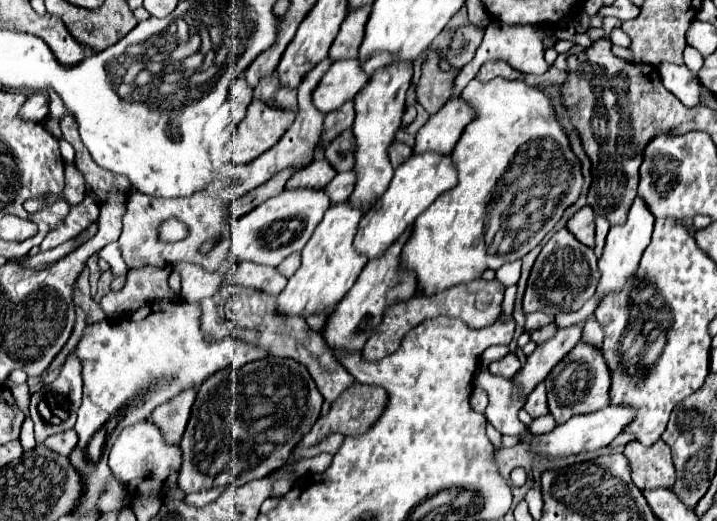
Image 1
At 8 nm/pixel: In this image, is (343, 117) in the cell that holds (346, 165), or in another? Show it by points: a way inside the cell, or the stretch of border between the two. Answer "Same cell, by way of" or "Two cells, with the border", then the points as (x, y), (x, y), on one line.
Two cells, with the border (323, 157), (325, 154), (325, 149), (328, 147), (328, 144), (331, 144), (343, 131), (346, 131), (348, 128), (352, 128)

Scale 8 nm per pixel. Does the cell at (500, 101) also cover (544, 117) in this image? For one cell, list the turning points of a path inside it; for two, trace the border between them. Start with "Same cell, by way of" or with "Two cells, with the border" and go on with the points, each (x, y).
Same cell, by way of (525, 101)

